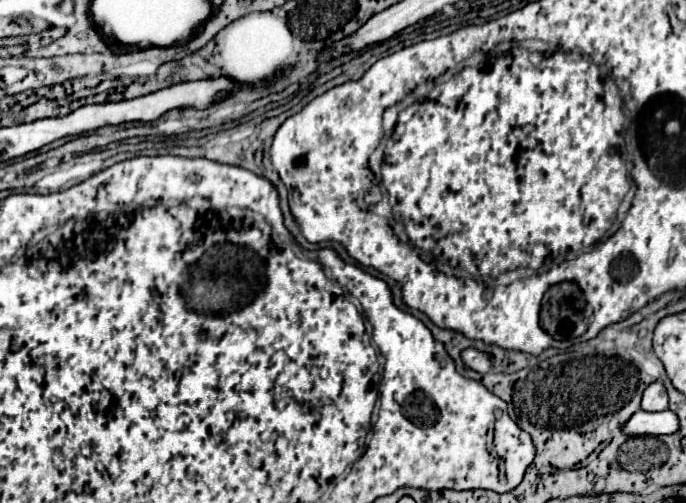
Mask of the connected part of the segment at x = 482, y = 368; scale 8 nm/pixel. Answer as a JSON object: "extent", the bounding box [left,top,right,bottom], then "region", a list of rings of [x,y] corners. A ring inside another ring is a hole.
{"extent":[460,348,492,374],"region":[[[466,348],[466,350],[460,352],[460,356],[462,356],[464,366],[470,368],[470,370],[476,370],[476,372],[480,372],[480,374],[484,374],[484,372],[490,370],[490,364],[492,364],[492,362],[490,362],[490,356],[478,352],[476,348]]]}

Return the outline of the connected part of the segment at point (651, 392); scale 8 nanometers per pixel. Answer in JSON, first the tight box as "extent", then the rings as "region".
{"extent":[642,382,668,412],"region":[[[652,382],[642,396],[642,410],[662,412],[668,408],[668,394],[662,382]]]}

